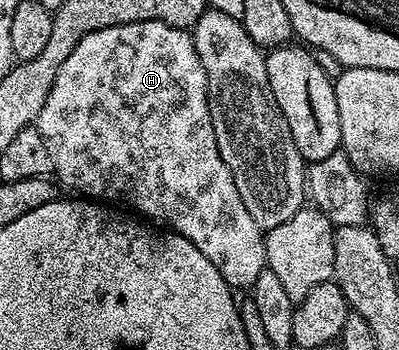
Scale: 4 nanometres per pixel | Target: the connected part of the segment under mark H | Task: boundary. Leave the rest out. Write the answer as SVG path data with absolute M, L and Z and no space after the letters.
M137 21L127 25L104 27L100 31L92 31L84 35L84 39L80 39L80 43L72 47L72 55L64 59L64 64L56 75L56 83L52 83L52 91L48 91L48 99L40 111L36 128L48 143L48 155L52 155L54 164L53 176L63 186L66 184L68 188L75 189L78 192L75 194L86 199L97 199L102 203L117 203L119 206L131 205L135 209L133 210L135 214L143 213L138 215L143 218L151 217L151 219L146 218L151 222L163 221L166 224L163 226L169 227L196 247L200 247L200 251L208 255L212 267L220 271L220 275L229 283L231 289L246 291L256 283L256 275L260 275L260 271L266 269L266 238L256 219L248 215L248 207L244 207L244 199L240 199L240 191L236 191L236 179L232 179L232 171L228 171L228 163L224 163L220 155L220 147L216 147L216 131L212 127L212 115L208 103L209 94L208 79L204 75L200 55L196 53L193 36L187 30L177 29L159 21Z

